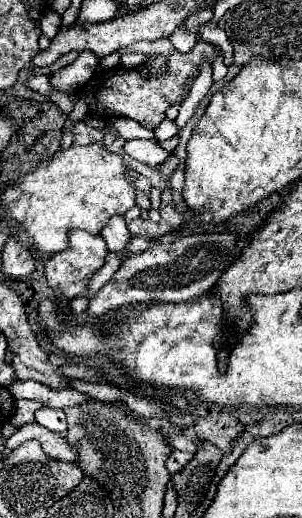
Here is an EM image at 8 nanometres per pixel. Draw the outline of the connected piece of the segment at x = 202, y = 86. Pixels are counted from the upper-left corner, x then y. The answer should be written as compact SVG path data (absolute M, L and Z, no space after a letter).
M206 63L206 67L200 67L200 75L194 79L194 83L190 87L190 93L186 95L186 99L180 107L180 113L174 121L178 125L178 129L184 129L188 119L194 115L194 109L202 101L202 97L210 91L210 87L212 87L212 63Z

